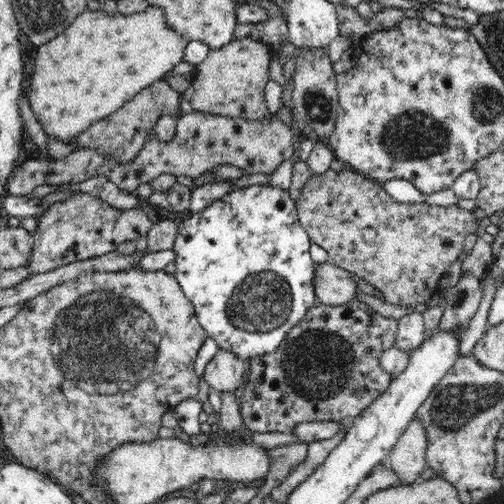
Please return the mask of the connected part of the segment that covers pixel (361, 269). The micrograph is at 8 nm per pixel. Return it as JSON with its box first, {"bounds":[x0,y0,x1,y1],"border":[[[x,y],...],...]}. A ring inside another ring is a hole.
{"bounds":[295,168,479,308],"border":[[[348,168],[340,172],[335,172],[330,169],[321,175],[313,174],[310,177],[310,180],[304,185],[298,200],[295,203],[301,225],[306,229],[311,242],[314,242],[314,244],[317,244],[328,253],[329,262],[347,270],[351,274],[355,274],[358,278],[361,278],[364,282],[373,286],[377,291],[378,296],[372,296],[382,299],[390,304],[396,304],[405,308],[414,308],[417,304],[428,304],[428,301],[432,299],[431,297],[434,296],[433,294],[436,293],[436,290],[440,288],[439,284],[443,276],[448,274],[450,265],[463,253],[465,238],[469,234],[478,234],[479,218],[476,217],[473,212],[462,212],[455,205],[438,206],[423,203],[398,202],[384,191],[377,181]]]}

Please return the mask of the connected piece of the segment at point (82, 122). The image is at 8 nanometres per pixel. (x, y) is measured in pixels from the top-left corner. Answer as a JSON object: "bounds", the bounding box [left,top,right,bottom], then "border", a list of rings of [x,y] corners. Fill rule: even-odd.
{"bounds":[24,6,187,144],"border":[[[154,6],[132,16],[119,13],[110,16],[102,9],[94,12],[84,10],[62,34],[38,48],[29,87],[24,88],[30,109],[36,115],[46,138],[53,137],[67,144],[96,122],[120,110],[125,102],[134,98],[141,90],[162,79],[166,72],[170,72],[183,60],[187,45],[186,38],[181,38],[176,31],[168,29],[163,11]]]}

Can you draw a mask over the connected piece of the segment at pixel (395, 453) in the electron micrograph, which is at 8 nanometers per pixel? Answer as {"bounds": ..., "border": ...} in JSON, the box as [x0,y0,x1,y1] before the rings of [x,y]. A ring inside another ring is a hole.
{"bounds":[388,417,427,485],"border":[[[416,417],[390,450],[388,466],[394,469],[403,485],[419,482],[420,473],[426,468],[427,434]]]}

